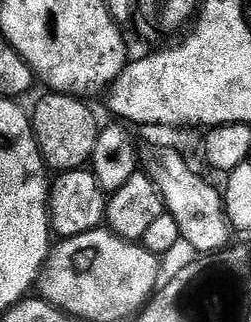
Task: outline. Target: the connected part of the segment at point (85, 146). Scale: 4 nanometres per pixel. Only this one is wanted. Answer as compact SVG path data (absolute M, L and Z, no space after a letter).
M46 92L34 110L32 106L34 135L51 171L81 170L93 159L100 121L82 102L81 97L72 94Z

